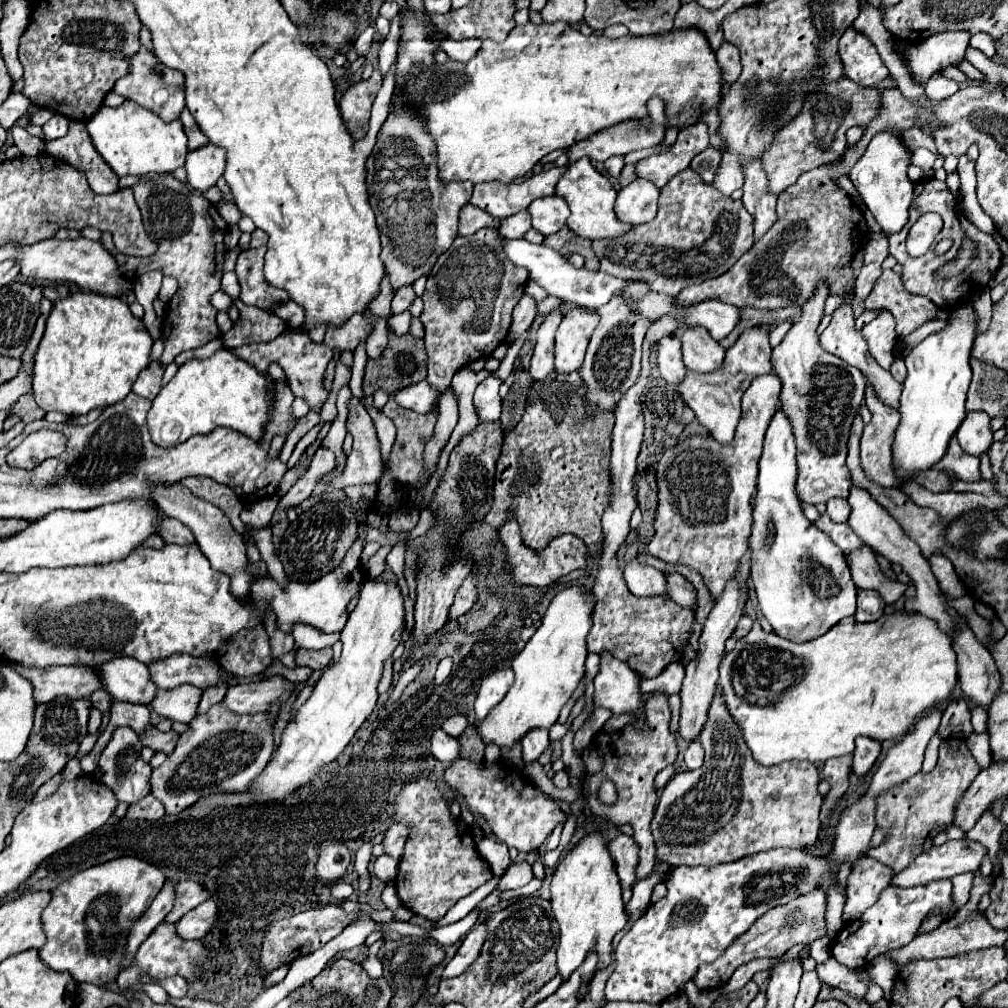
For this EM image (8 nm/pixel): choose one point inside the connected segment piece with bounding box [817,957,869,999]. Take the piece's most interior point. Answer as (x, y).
(834, 974)

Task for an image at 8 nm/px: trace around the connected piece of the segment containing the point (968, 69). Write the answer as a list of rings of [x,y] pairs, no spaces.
[[[967,60],[962,61],[957,67],[958,69],[961,69],[961,71],[963,71],[963,73],[965,73],[968,78],[976,79],[980,83],[985,81],[985,76]]]

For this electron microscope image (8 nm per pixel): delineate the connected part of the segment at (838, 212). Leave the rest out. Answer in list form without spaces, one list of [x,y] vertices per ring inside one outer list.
[[[899,89],[881,91],[879,115],[871,121],[863,139],[855,147],[849,147],[845,151],[843,161],[823,165],[823,167],[817,167],[809,173],[803,173],[795,185],[787,187],[779,195],[779,201],[777,201],[775,225],[759,241],[753,243],[753,247],[733,265],[731,271],[727,271],[721,277],[715,277],[711,281],[703,281],[699,285],[691,285],[691,287],[683,289],[677,295],[679,305],[693,305],[693,303],[699,303],[705,299],[717,299],[717,301],[723,301],[723,303],[735,305],[735,307],[747,305],[747,307],[757,307],[757,309],[777,309],[777,307],[785,307],[785,305],[803,305],[813,295],[813,289],[819,283],[819,279],[827,279],[831,293],[845,295],[855,285],[859,269],[863,267],[863,255],[855,255],[855,253],[859,253],[859,249],[865,245],[867,225],[865,225],[861,209],[857,209],[855,203],[849,199],[849,195],[841,187],[835,185],[833,177],[835,175],[847,175],[851,171],[851,167],[857,163],[857,159],[861,157],[861,153],[865,151],[865,147],[869,145],[871,137],[877,135],[879,131],[893,129],[893,127],[911,129],[911,127],[921,127],[921,125],[923,125],[923,119],[919,117],[917,107],[907,97],[903,97],[903,93]]]

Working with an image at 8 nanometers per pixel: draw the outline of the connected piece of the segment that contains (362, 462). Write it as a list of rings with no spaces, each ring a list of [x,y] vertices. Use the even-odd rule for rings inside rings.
[[[355,397],[349,403],[347,431],[353,433],[353,453],[347,457],[345,471],[341,475],[327,473],[321,481],[339,489],[349,485],[379,483],[383,473],[383,459],[377,433],[363,403],[359,403],[359,399]]]

